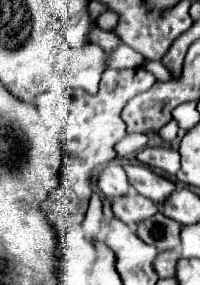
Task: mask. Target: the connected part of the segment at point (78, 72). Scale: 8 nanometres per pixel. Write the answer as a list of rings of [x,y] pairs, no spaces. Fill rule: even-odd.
[[[93,43],[65,51],[69,51],[63,75],[65,85],[73,89],[85,89],[87,93],[95,93],[99,87],[101,73],[105,71],[105,51]]]

